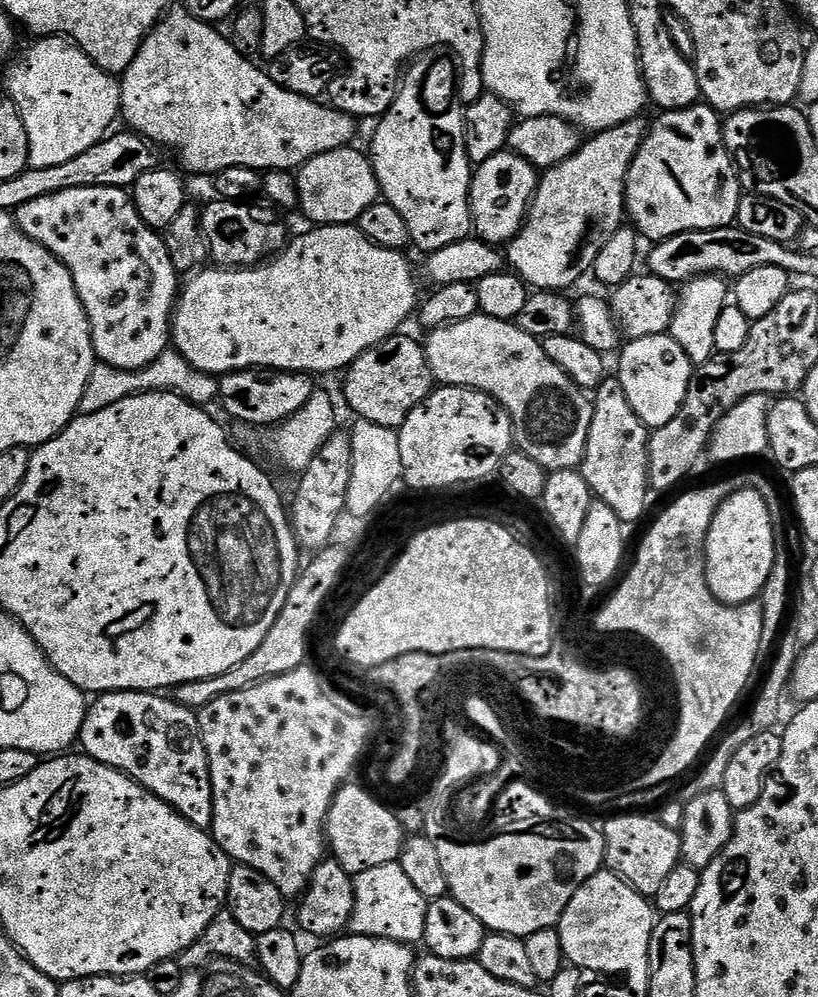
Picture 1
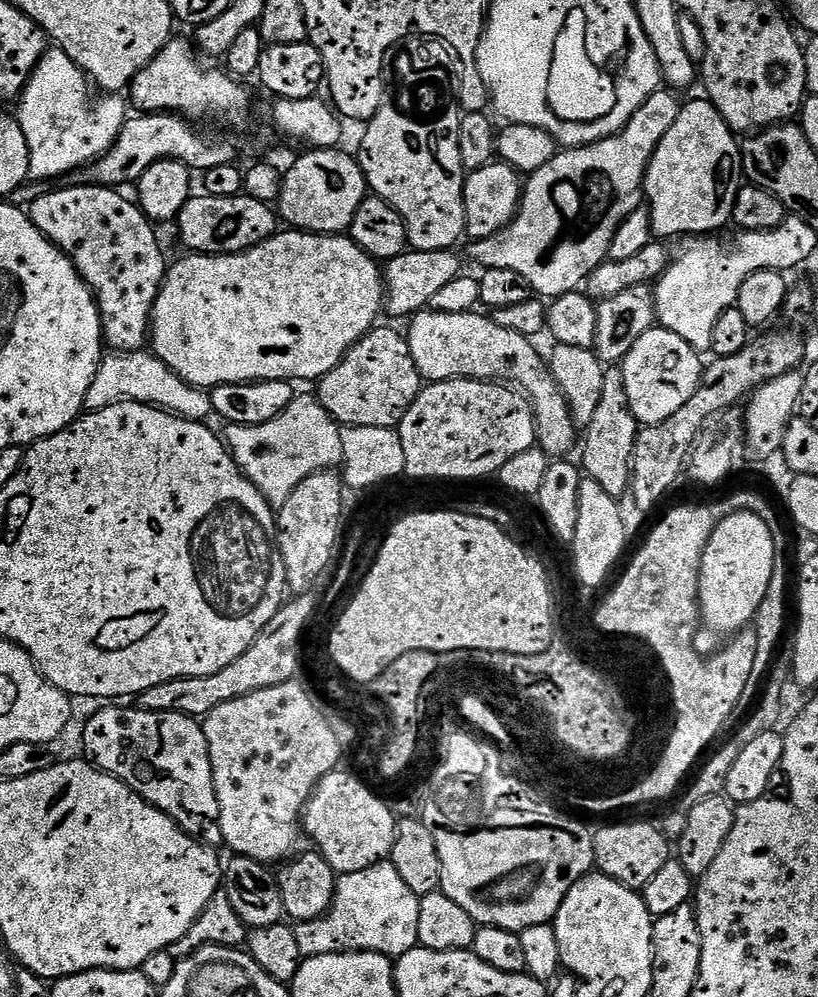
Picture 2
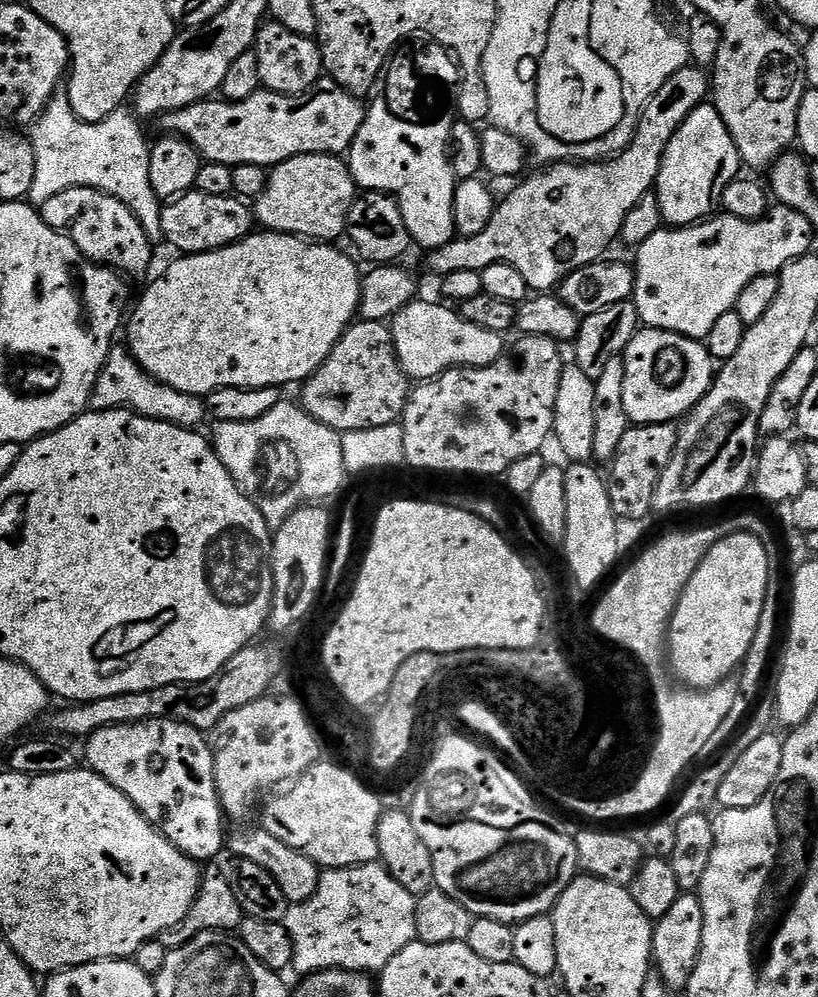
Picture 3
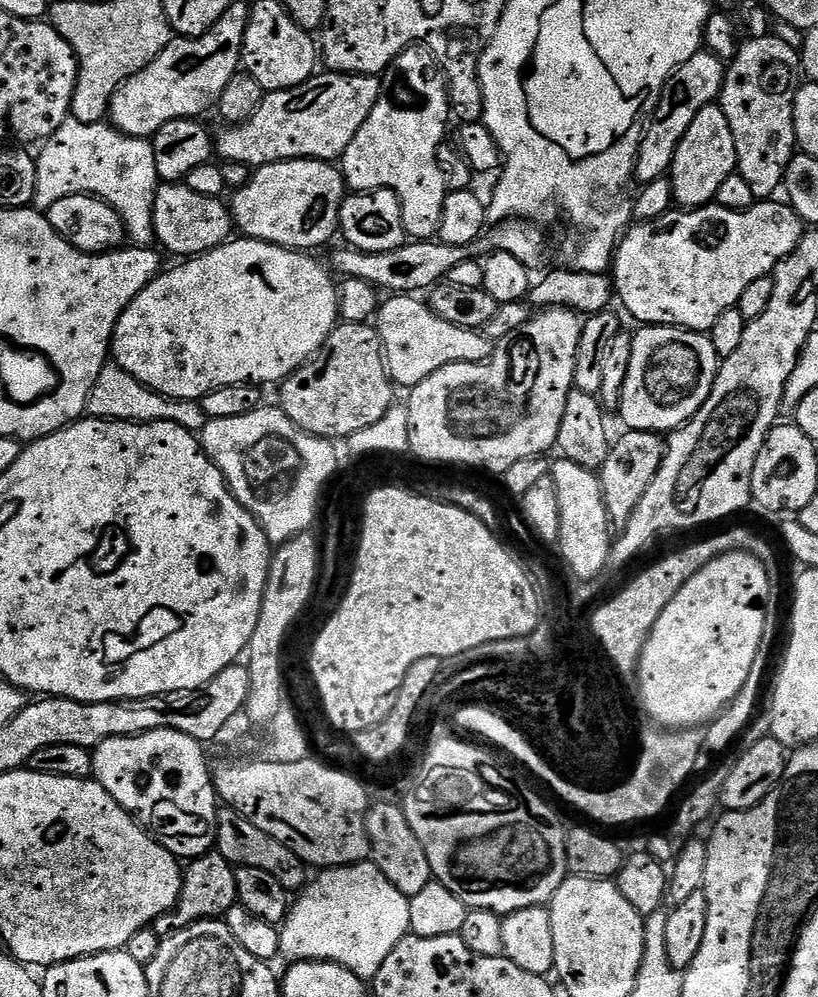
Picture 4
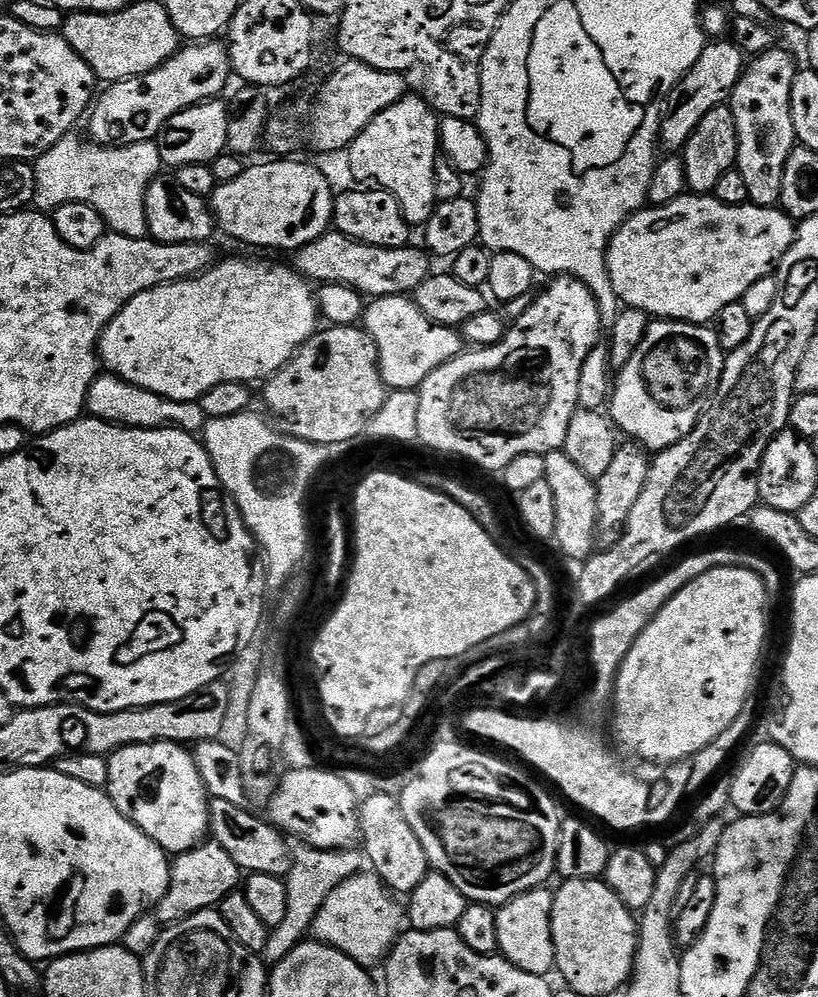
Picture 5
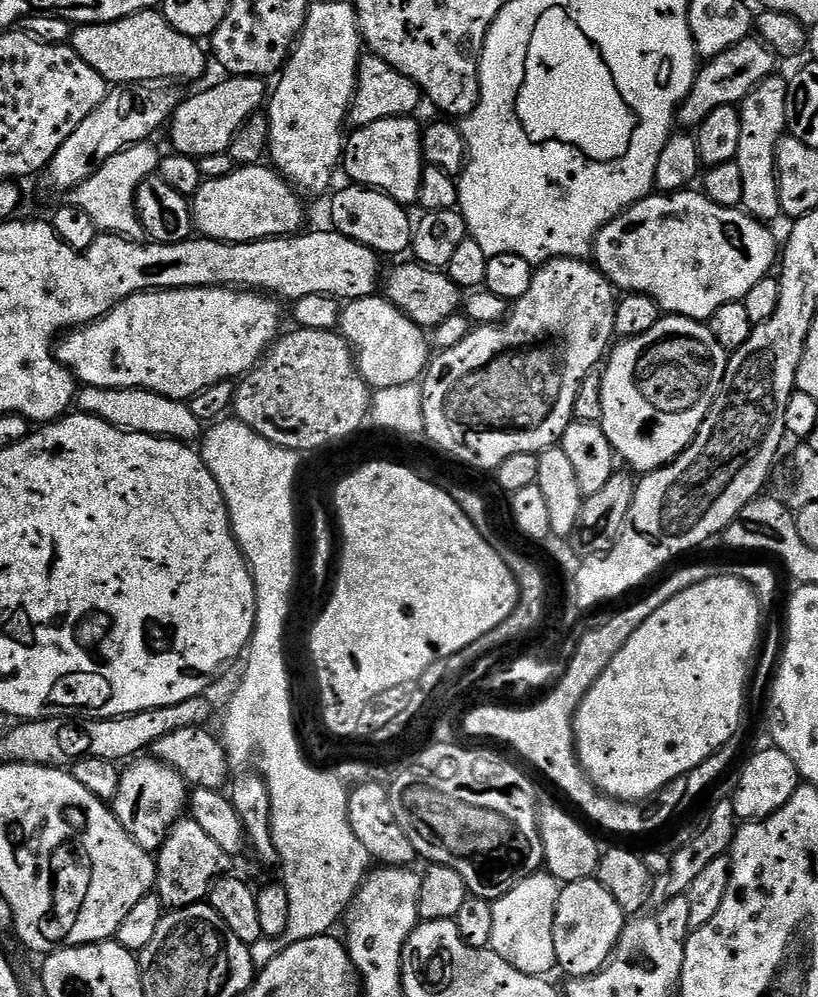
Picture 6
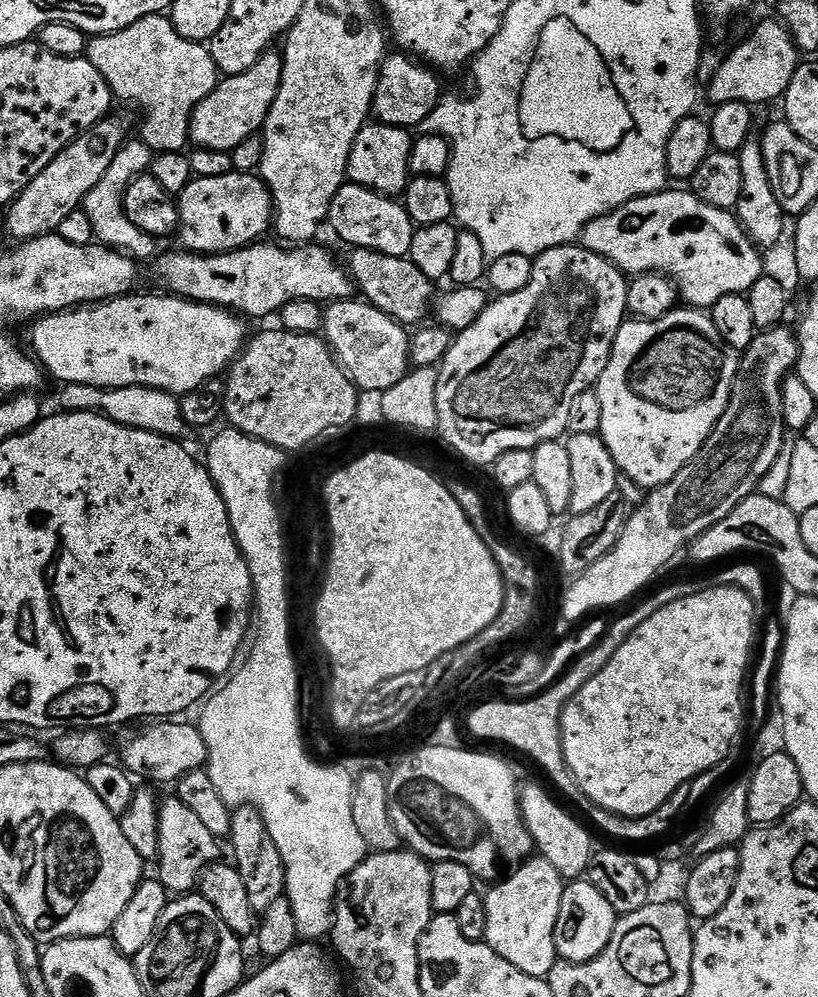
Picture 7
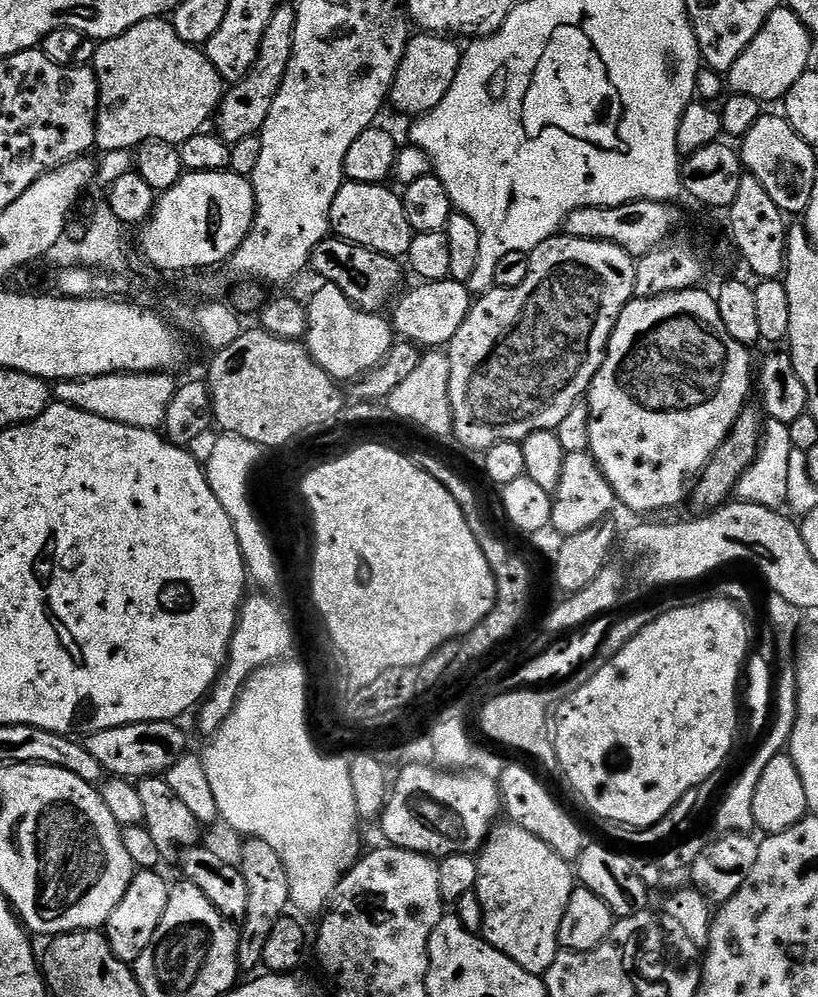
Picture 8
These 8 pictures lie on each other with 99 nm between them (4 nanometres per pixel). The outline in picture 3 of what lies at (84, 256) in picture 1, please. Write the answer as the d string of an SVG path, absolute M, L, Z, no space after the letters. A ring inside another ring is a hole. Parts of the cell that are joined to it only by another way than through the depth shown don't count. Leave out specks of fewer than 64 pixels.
M71 188L42 206L44 221L67 234L80 253L97 266L107 266L125 277L140 276L152 264L154 245L142 222L118 198L93 188Z

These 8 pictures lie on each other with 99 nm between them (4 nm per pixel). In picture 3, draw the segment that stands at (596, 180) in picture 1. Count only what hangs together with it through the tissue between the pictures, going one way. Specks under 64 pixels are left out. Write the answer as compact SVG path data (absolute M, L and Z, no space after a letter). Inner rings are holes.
M686 66L678 70L664 83L662 90L650 98L645 106L636 133L628 147L619 156L606 160L591 162L565 162L541 167L541 172L533 174L529 180L521 179L516 189L508 197L497 203L494 214L477 236L457 236L446 246L433 248L427 253L428 268L437 278L448 276L458 270L474 270L482 273L486 266L509 264L526 278L529 289L536 294L548 294L559 289L560 283L574 270L582 266L590 266L605 255L604 252L612 243L617 243L622 222L626 222L626 214L638 206L643 196L655 189L658 170L662 166L662 154L666 154L666 146L670 146L670 138L678 134L678 126L686 122L686 118L710 96L710 76L703 68Z

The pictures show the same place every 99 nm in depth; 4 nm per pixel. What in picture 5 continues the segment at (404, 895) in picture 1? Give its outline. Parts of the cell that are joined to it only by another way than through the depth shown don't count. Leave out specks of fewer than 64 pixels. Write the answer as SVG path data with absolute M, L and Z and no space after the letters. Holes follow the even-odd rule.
M362 870L349 879L343 880L327 896L322 910L316 915L312 931L313 937L321 944L329 944L338 950L342 950L354 962L367 968L374 968L374 965L379 961L381 963L387 957L406 924L405 911L401 903L399 906L394 899L396 898L391 894L391 891L385 887L375 873Z

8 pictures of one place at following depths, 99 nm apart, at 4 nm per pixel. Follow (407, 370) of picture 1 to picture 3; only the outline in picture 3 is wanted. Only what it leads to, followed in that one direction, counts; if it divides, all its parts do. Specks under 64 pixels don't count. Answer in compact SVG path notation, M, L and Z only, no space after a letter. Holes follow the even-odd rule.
M383 320L349 324L326 362L308 377L303 388L304 393L298 397L302 407L318 422L341 434L397 423L410 399L409 378L396 356L392 329Z

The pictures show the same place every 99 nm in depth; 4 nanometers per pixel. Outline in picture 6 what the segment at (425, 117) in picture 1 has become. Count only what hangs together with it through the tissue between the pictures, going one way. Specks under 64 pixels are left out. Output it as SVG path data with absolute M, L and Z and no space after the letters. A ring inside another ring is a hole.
M399 116L398 118L386 118L374 122L365 128L357 128L347 137L344 146L343 171L348 171L348 176L353 185L365 188L374 188L378 192L384 192L390 198L394 198L399 204L412 206L420 199L420 187L422 186L422 174L426 167L426 161L422 154L422 138L420 133L422 124L412 116Z

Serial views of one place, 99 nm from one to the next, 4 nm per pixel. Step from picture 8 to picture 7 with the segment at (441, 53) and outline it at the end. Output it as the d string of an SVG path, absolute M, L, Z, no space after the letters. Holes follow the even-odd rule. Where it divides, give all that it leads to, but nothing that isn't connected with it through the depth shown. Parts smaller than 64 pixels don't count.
M396 50L385 55L372 99L372 116L379 123L395 128L419 129L421 122L434 110L434 106L438 106L442 95L440 80L435 75L439 76L431 67L417 62L403 51Z

